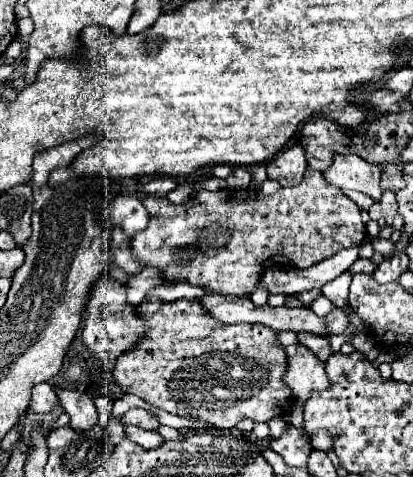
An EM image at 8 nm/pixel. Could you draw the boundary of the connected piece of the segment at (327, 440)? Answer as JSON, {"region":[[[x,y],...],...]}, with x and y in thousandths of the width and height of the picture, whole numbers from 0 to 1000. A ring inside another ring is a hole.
{"region":[[[775,901],[775,906],[755,910],[755,931],[765,943],[794,948],[794,943],[804,943],[804,914],[789,901]]]}

